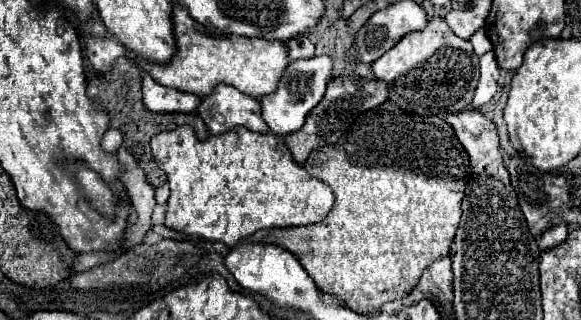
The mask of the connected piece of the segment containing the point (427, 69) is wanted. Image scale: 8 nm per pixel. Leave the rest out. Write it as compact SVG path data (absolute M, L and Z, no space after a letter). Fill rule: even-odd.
M442 17L430 20L424 30L410 32L404 36L392 50L386 52L386 56L378 58L372 64L372 70L376 78L386 80L386 84L392 88L392 102L422 116L448 116L465 110L470 106L470 102L474 108L480 108L482 104L490 102L498 90L498 64L494 52L484 54L480 58L478 68L478 56L474 54L472 44L454 36L454 32Z

